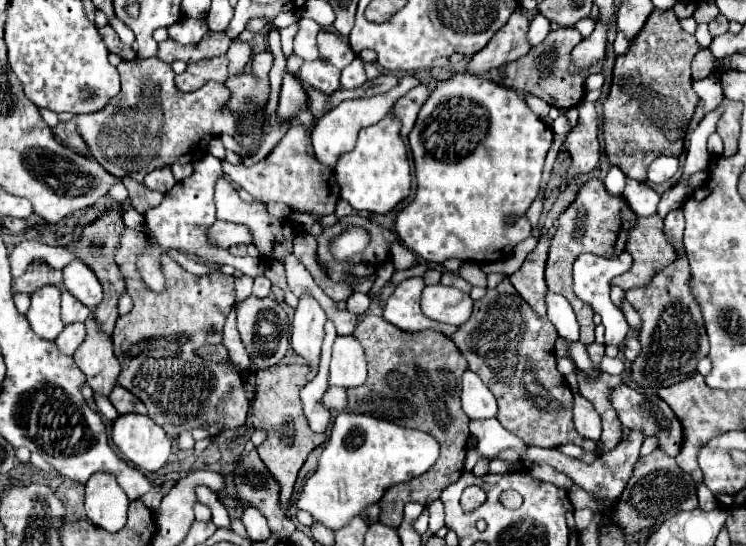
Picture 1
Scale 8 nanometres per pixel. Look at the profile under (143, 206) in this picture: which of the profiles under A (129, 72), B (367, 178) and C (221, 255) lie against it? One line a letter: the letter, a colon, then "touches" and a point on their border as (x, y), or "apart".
A: touches (133, 179)
B: apart
C: touches (155, 206)

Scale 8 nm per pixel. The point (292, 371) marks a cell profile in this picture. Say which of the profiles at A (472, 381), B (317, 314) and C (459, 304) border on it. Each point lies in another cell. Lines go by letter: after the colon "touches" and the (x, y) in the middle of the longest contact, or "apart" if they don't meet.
A: apart
B: touches (308, 371)
C: apart

